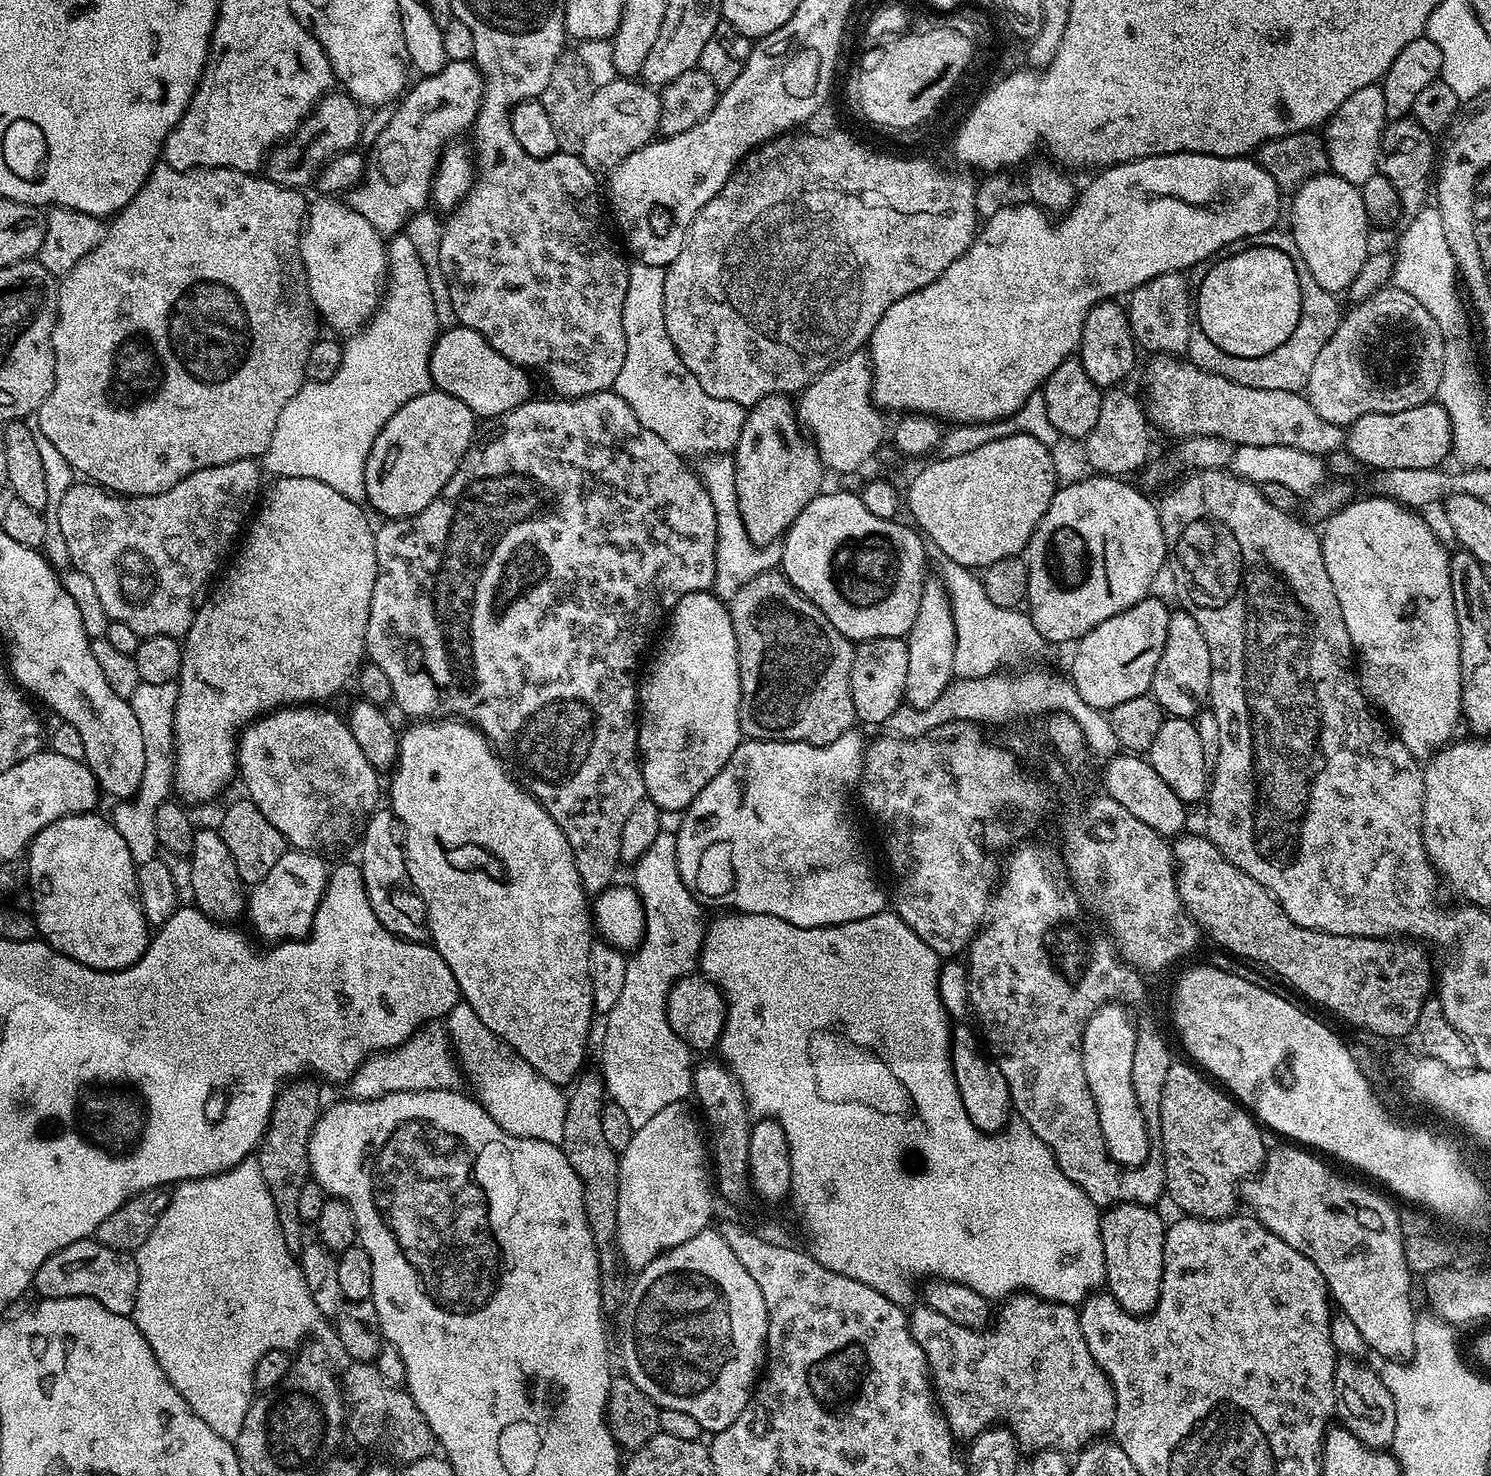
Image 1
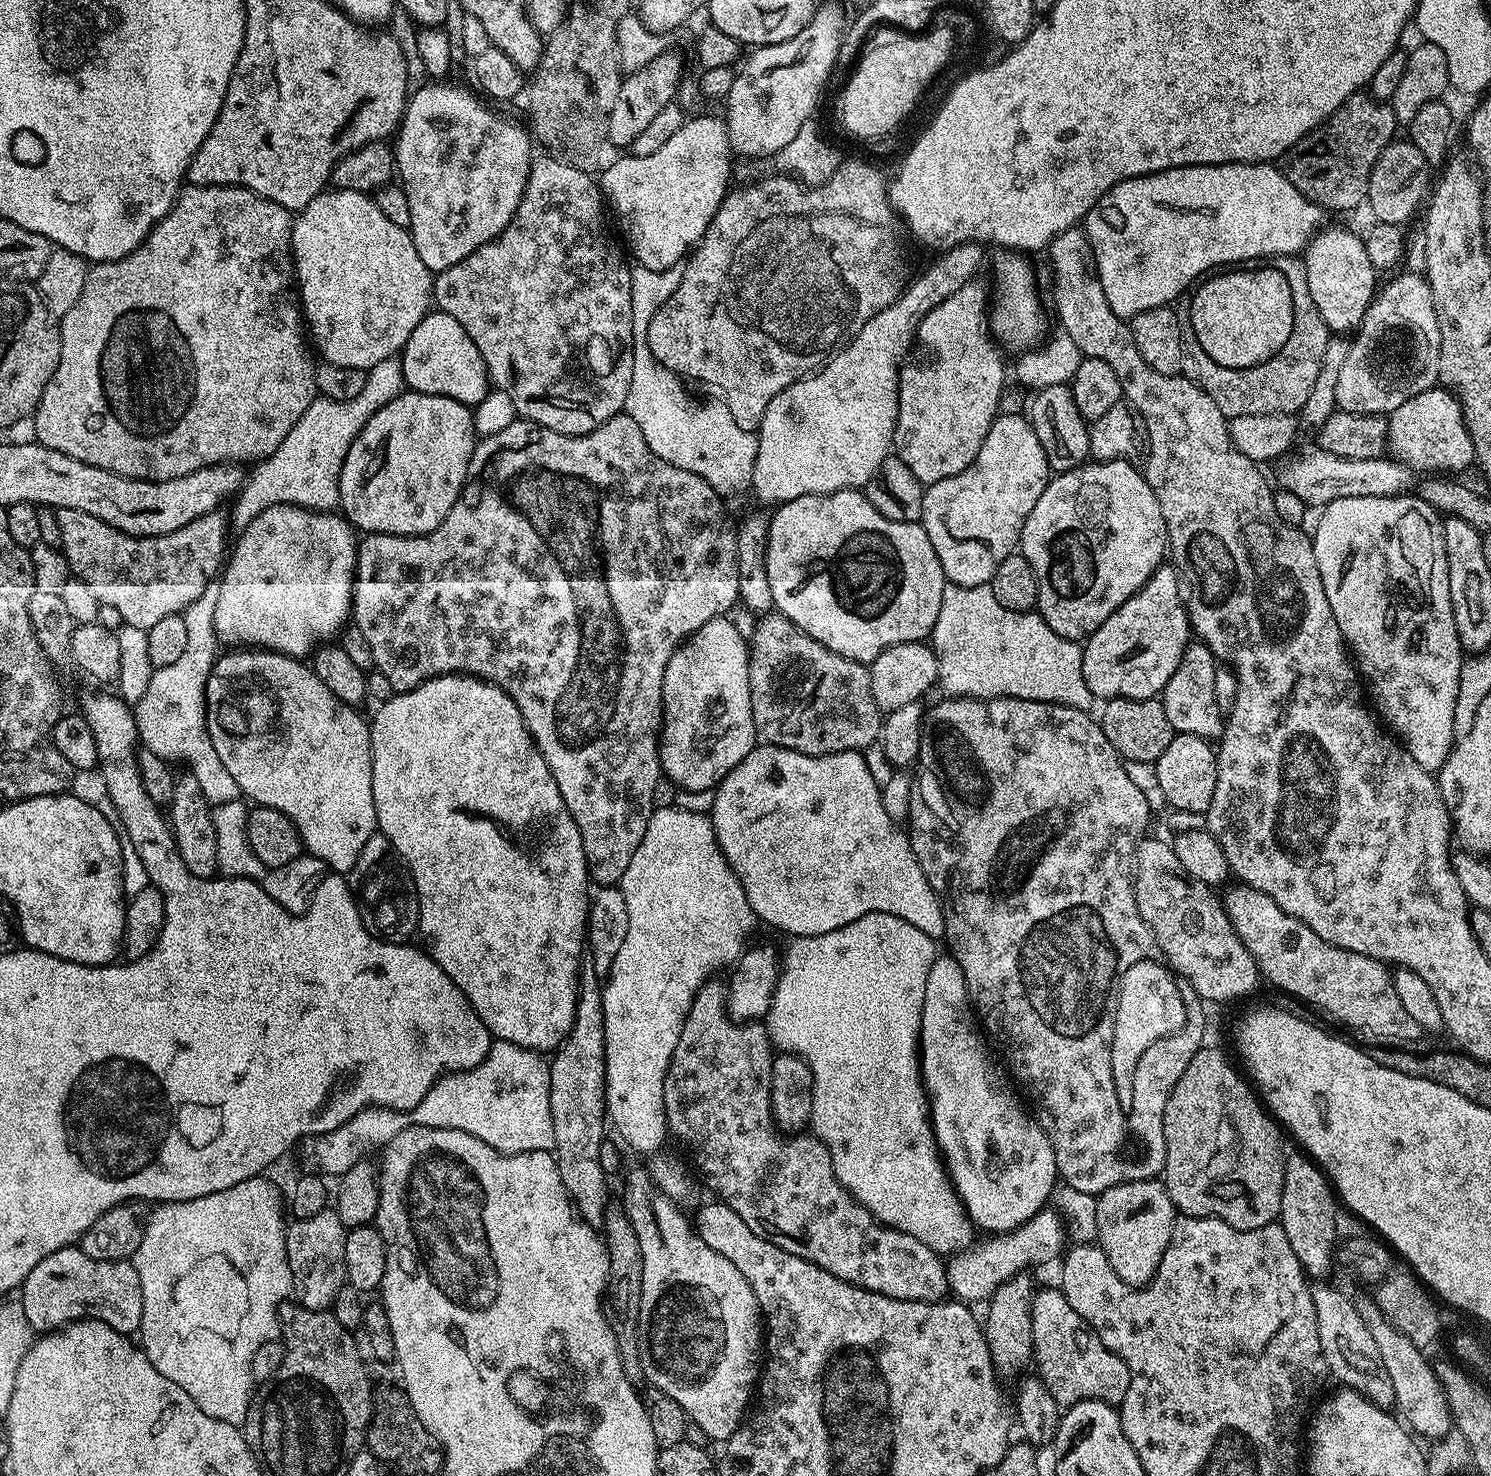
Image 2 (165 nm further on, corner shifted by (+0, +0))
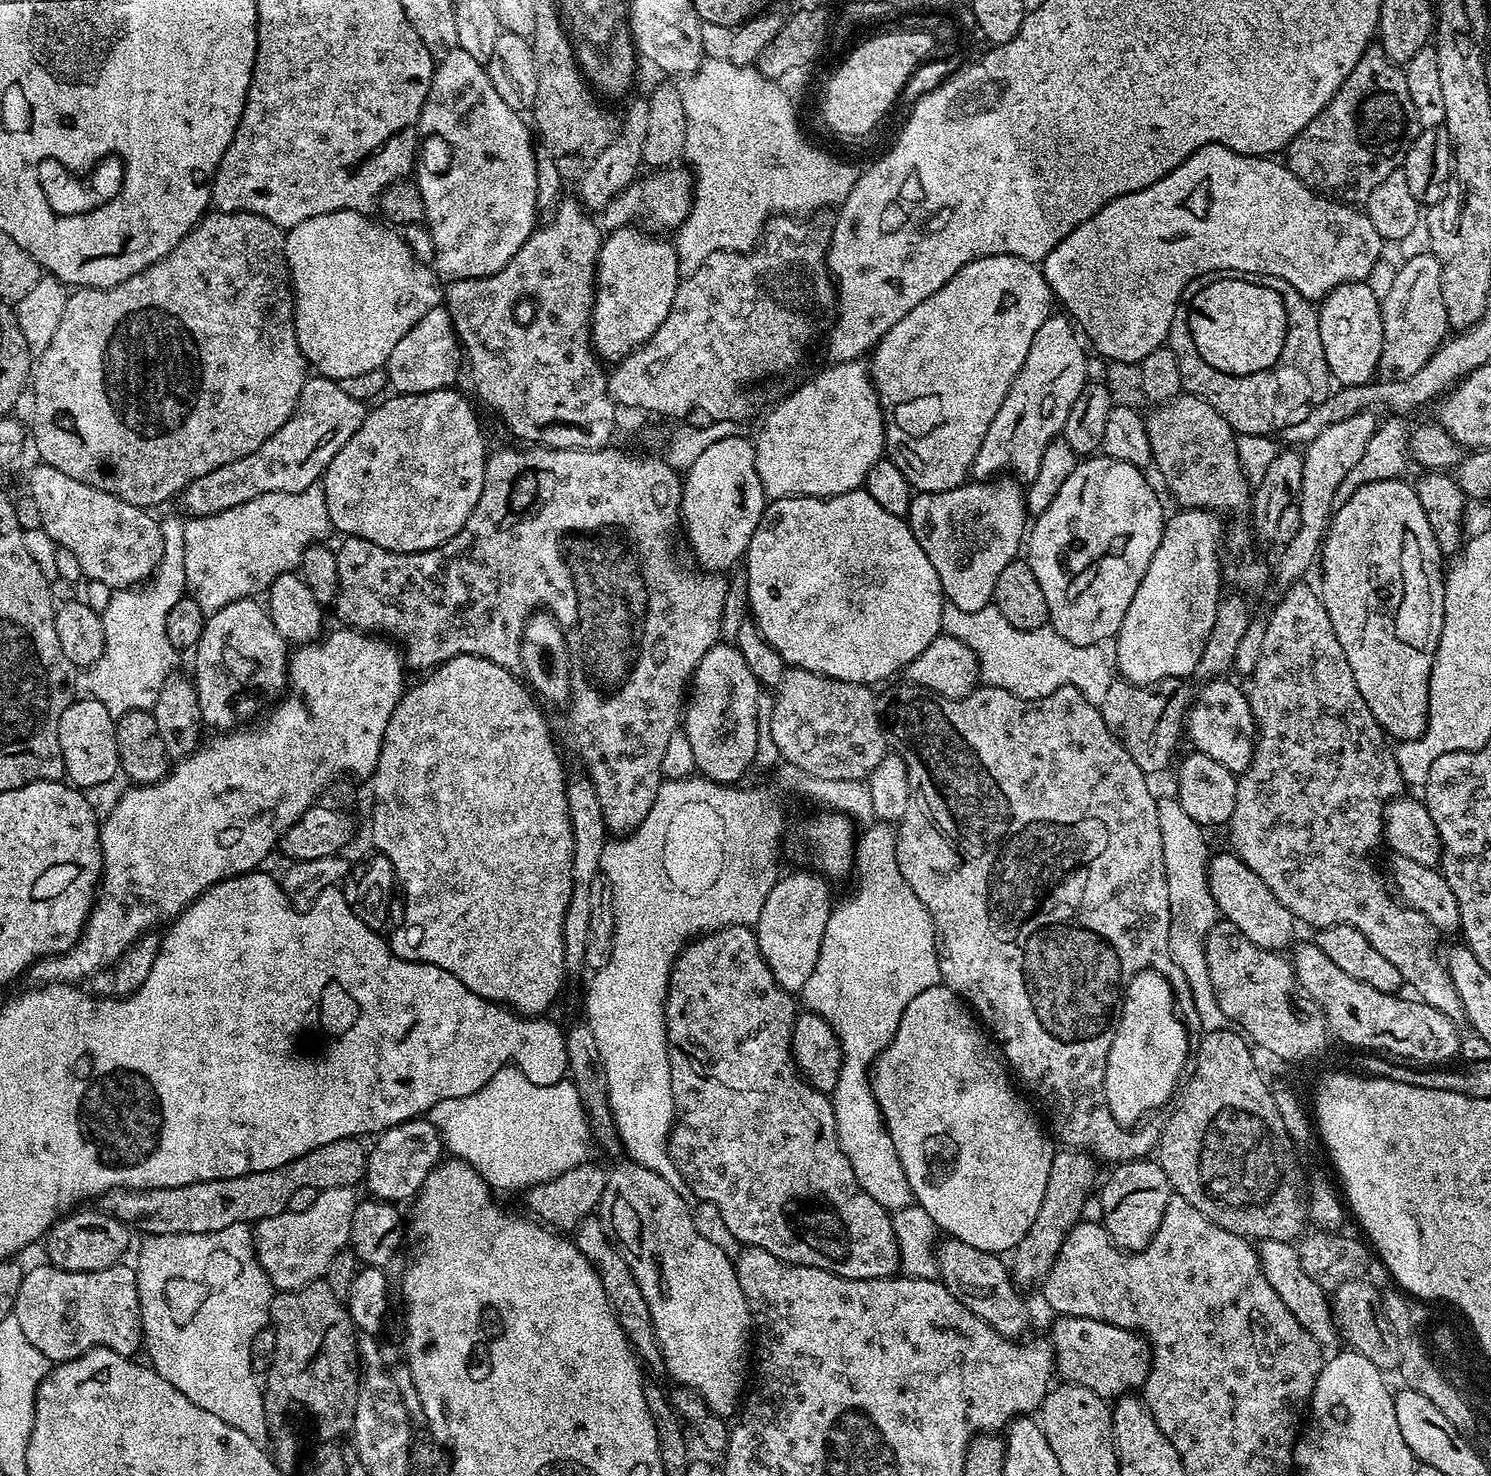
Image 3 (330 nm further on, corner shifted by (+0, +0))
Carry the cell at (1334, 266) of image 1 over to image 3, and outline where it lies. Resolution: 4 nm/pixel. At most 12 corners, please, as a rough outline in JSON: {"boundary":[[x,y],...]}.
{"boundary":[[1339,284],[1319,301],[1337,385],[1367,384],[1382,354],[1381,297]]}

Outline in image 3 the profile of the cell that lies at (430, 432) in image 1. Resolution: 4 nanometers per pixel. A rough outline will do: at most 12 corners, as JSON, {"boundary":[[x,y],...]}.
{"boundary":[[451,387],[392,394],[322,477],[337,533],[442,546],[482,498]]}

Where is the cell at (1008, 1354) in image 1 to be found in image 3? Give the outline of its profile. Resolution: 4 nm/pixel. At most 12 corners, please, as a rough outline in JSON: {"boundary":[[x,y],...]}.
{"boundary":[[1057,1315],[1061,1381],[1106,1401],[1143,1389],[1152,1349],[1137,1333]]}

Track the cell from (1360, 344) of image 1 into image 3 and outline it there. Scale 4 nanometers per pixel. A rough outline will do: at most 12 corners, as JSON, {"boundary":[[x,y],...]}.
{"boundary":[[1410,257],[1382,296],[1386,380],[1410,379],[1450,332],[1440,263]]}

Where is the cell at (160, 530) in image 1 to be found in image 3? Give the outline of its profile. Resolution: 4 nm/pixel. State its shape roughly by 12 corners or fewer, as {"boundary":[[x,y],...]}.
{"boundary":[[40,462],[27,495],[87,575],[145,583],[161,521]]}

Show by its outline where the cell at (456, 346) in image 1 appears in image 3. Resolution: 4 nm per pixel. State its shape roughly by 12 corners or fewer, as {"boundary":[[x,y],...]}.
{"boundary":[[447,311],[414,322],[394,346],[400,394],[451,388],[462,345]]}

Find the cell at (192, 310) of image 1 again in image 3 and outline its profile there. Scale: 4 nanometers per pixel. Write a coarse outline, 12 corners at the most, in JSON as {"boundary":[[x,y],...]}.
{"boundary":[[212,210],[76,288],[43,463],[156,510],[310,375],[285,229]]}

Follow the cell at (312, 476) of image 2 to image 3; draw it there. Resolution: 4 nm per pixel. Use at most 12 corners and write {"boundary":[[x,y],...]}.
{"boundary":[[320,484],[185,519],[206,614],[267,593],[333,531]]}

